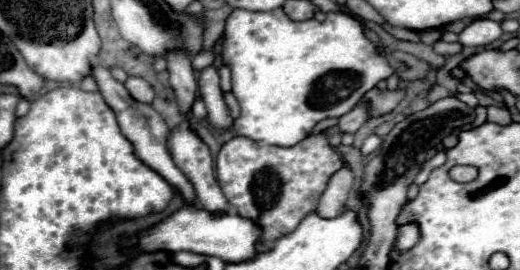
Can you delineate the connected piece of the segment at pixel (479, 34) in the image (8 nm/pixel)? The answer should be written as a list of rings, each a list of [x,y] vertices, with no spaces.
[[[481,18],[471,22],[461,34],[459,34],[459,42],[463,46],[487,46],[491,42],[495,42],[499,36],[503,34],[501,24],[493,22],[489,18]]]

